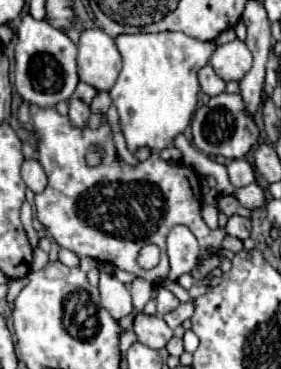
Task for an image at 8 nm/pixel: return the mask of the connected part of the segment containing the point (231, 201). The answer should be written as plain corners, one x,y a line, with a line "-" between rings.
227,195
227,197
221,197
219,199
219,207
221,207
221,211
227,215
227,217
231,217
231,215
247,215
249,217
249,211
247,209
243,209
237,201
235,201
235,197
233,195

